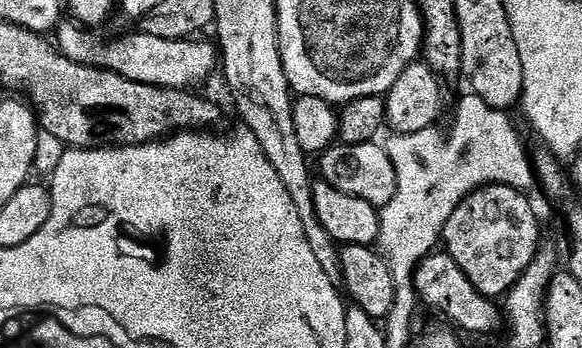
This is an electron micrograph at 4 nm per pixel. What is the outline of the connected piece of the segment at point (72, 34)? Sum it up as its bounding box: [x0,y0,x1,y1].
[57,18,217,89]

